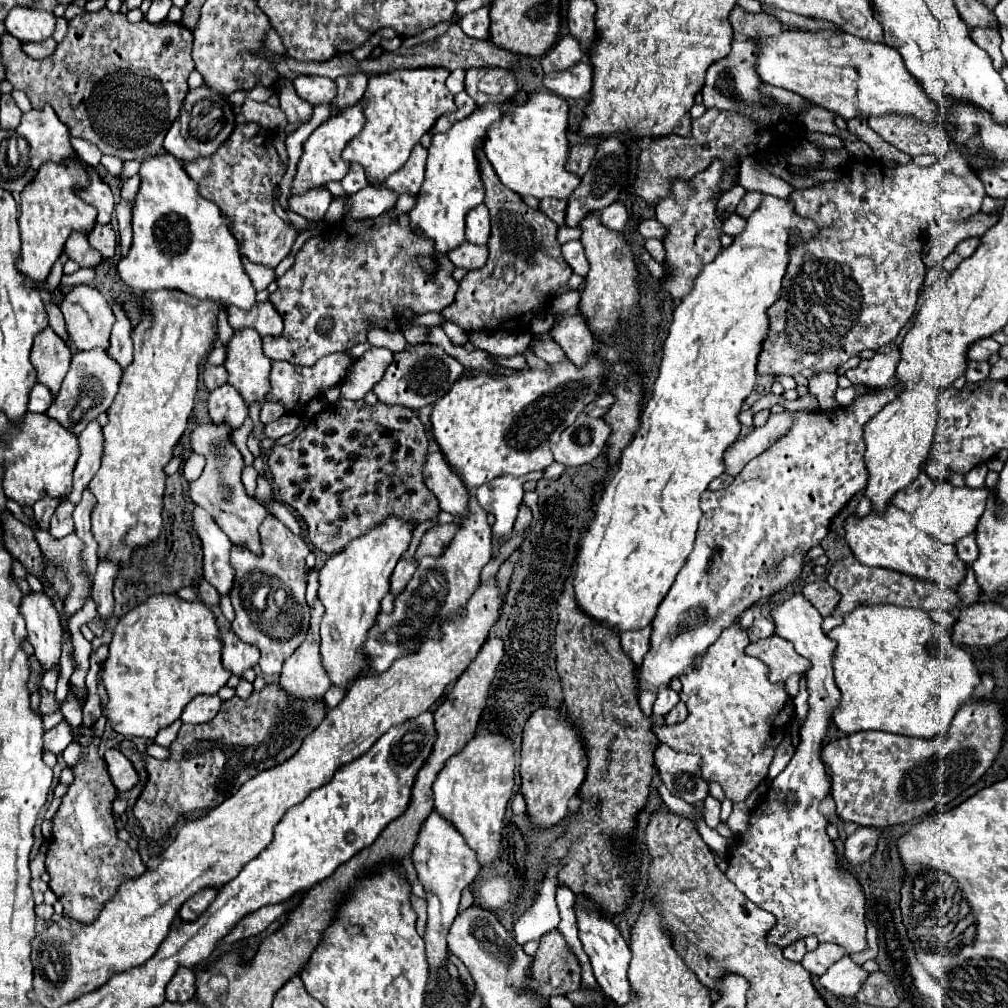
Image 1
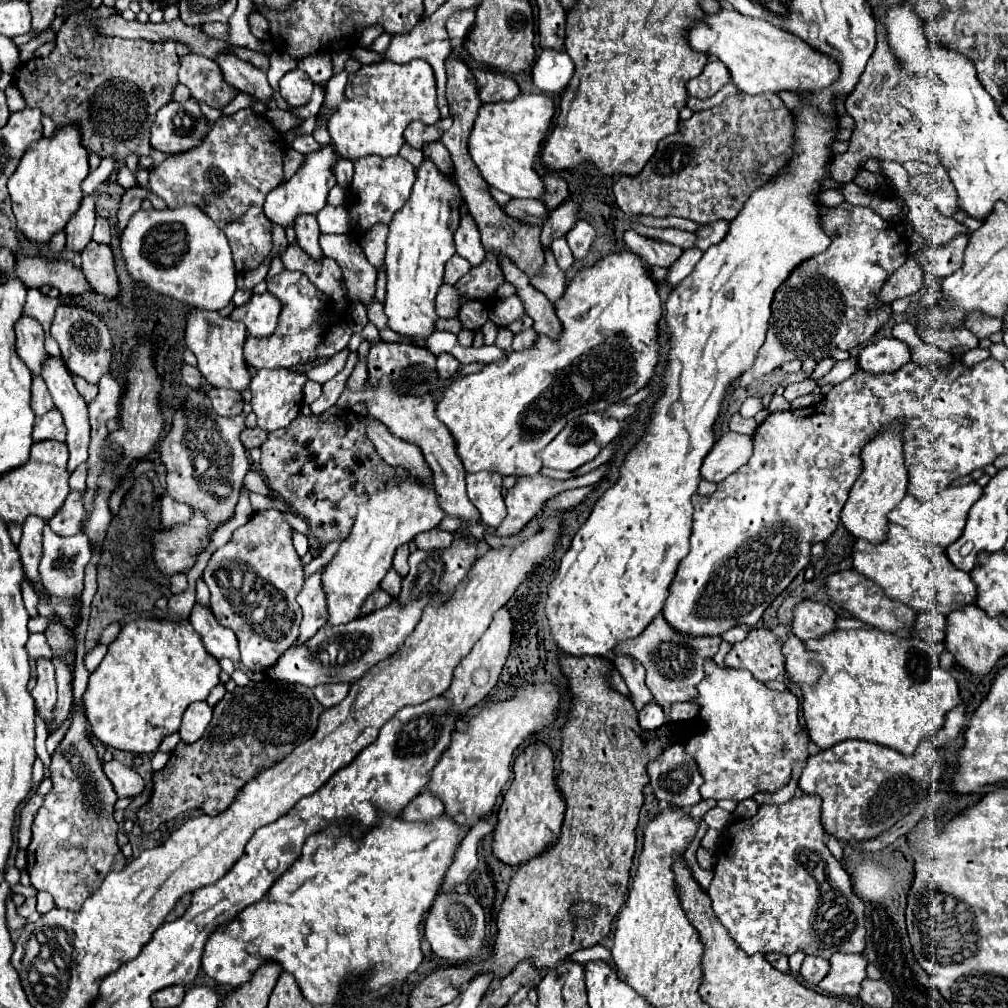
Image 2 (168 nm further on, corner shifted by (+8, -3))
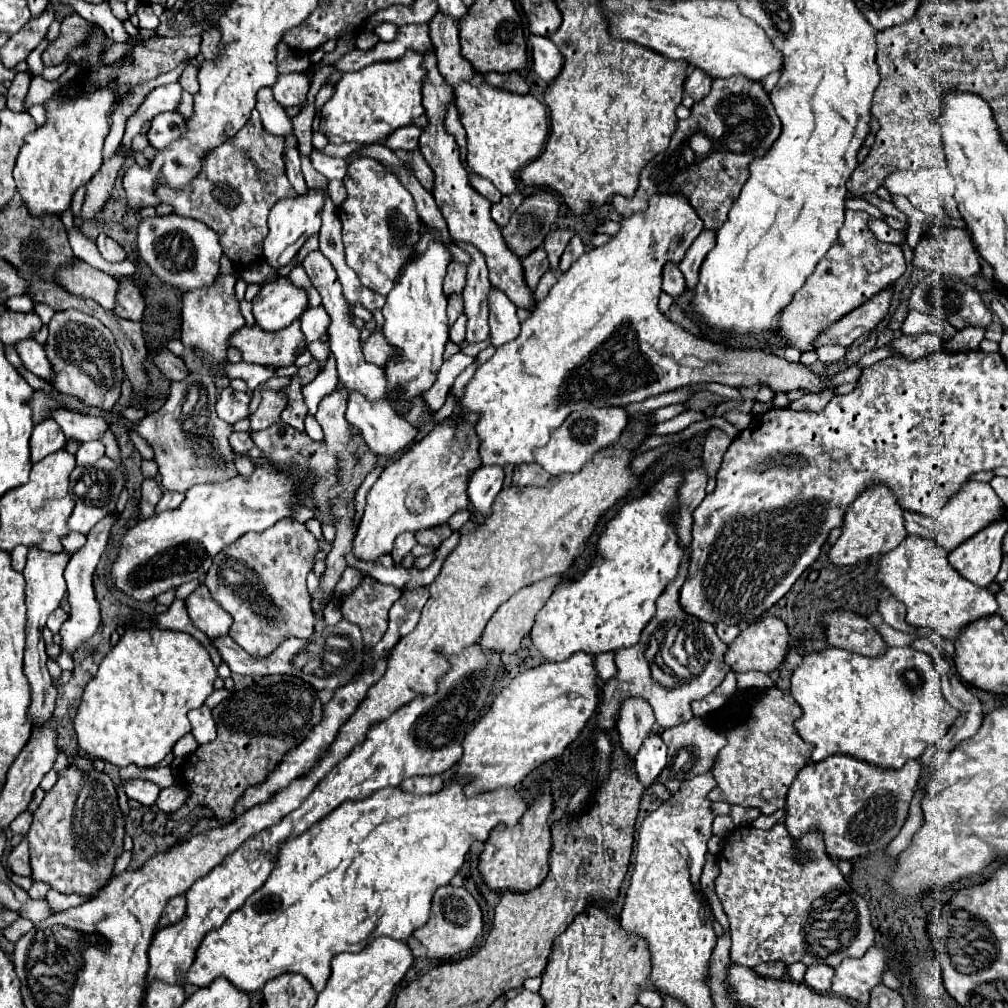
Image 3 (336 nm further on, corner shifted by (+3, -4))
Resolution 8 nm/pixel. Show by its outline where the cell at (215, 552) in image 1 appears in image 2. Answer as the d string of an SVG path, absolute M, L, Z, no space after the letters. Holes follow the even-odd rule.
M163 496L161 500L161 524L171 528L179 522L185 522L191 516L191 508L187 504L181 504L173 500L171 496Z

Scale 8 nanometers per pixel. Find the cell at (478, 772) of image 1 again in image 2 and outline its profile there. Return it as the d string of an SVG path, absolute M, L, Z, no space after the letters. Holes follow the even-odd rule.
M553 682L521 684L511 698L491 702L491 706L473 716L465 732L453 732L451 746L431 770L427 788L441 798L449 816L463 812L469 824L481 820L487 812L491 812L501 788L511 778L515 752L521 742L551 726L559 718L559 710L561 692Z

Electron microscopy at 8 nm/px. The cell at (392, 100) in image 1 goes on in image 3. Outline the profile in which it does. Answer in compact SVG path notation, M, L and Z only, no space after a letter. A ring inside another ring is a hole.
M406 53L400 61L386 61L386 63L374 63L354 73L344 73L342 79L336 83L336 93L330 97L330 101L322 107L322 133L328 137L330 143L342 145L342 143L384 143L396 129L412 125L414 119L424 115L422 105L422 85L426 79L426 69L422 65L424 57L418 53Z

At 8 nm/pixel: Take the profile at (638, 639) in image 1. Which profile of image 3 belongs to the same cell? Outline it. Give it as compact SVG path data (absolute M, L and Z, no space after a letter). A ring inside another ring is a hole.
M630 697L620 705L618 731L622 737L622 747L630 757L634 757L644 741L644 737L654 729L654 709L642 697Z

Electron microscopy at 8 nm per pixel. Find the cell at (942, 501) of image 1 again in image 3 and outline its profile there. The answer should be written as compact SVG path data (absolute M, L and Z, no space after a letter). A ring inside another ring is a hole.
M968 481L962 485L962 489L952 497L952 501L946 503L946 507L940 511L940 515L934 519L934 531L936 531L936 541L942 545L942 549L952 551L966 539L970 539L974 533L990 525L992 521L1000 519L1006 513L1004 503L1000 497L994 493L990 483L978 483L978 481Z

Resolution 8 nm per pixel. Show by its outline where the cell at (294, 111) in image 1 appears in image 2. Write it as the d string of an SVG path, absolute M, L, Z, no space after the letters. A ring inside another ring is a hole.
M221 52L217 54L215 58L221 74L223 74L223 80L237 88L239 92L247 92L263 102L269 102L273 100L271 96L271 86L267 82L267 74L259 68L255 68L253 64L249 62L243 62L239 60L235 54L231 52Z

